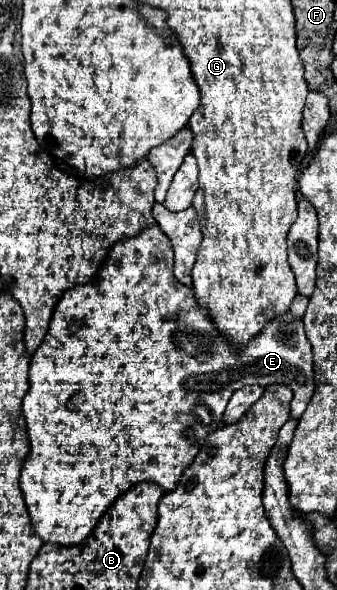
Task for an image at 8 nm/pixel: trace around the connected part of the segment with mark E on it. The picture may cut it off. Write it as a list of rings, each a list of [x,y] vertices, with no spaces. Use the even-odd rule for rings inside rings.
[[[148,226],[132,240],[118,242],[116,246],[112,246],[104,266],[100,268],[100,272],[96,274],[96,278],[92,282],[74,286],[62,294],[60,302],[54,308],[48,334],[44,336],[42,344],[30,358],[30,390],[26,392],[26,396],[22,400],[22,412],[26,418],[28,438],[30,438],[30,452],[22,464],[20,488],[22,488],[24,502],[26,502],[30,520],[32,520],[32,530],[36,536],[42,538],[42,542],[60,544],[60,546],[76,546],[76,544],[84,542],[84,538],[88,538],[88,534],[98,524],[104,510],[108,510],[108,506],[112,506],[112,502],[120,494],[124,494],[128,488],[132,488],[138,482],[152,482],[152,484],[160,486],[164,492],[174,490],[182,472],[186,470],[186,466],[192,464],[192,460],[196,458],[200,446],[204,444],[204,438],[224,426],[224,420],[222,420],[224,408],[226,408],[230,396],[238,388],[242,388],[246,384],[260,384],[260,386],[286,384],[286,386],[290,386],[290,390],[294,392],[294,400],[292,400],[292,416],[294,418],[302,416],[302,412],[306,410],[306,406],[312,398],[312,392],[314,392],[312,348],[304,334],[302,320],[292,318],[292,314],[288,312],[288,314],[284,314],[284,318],[276,318],[276,322],[270,322],[264,328],[264,334],[258,334],[248,344],[248,350],[244,350],[244,354],[232,354],[232,350],[228,350],[228,346],[224,346],[224,342],[220,342],[220,336],[216,334],[212,322],[208,322],[208,314],[204,314],[204,310],[200,310],[196,306],[196,302],[192,302],[192,290],[184,284],[176,282],[172,268],[174,268],[172,246],[170,246],[166,234],[162,234],[162,230],[158,226]]]

